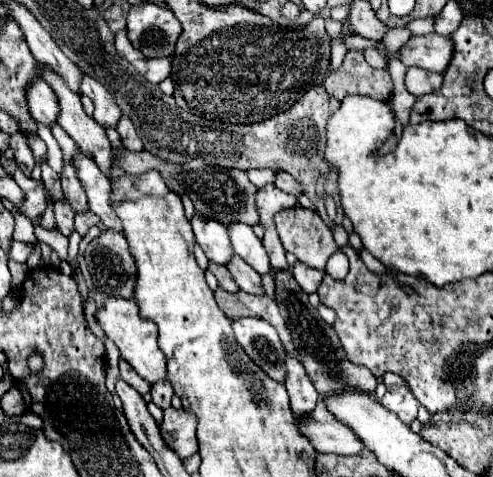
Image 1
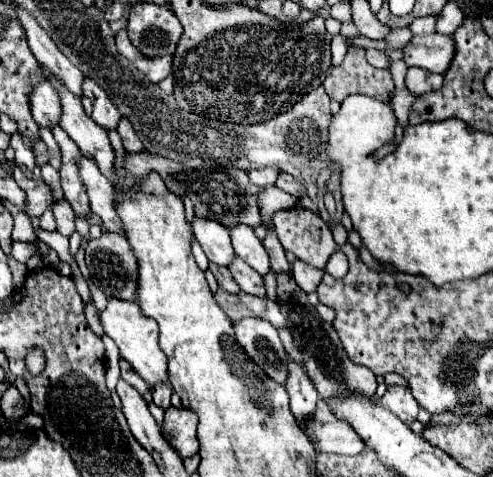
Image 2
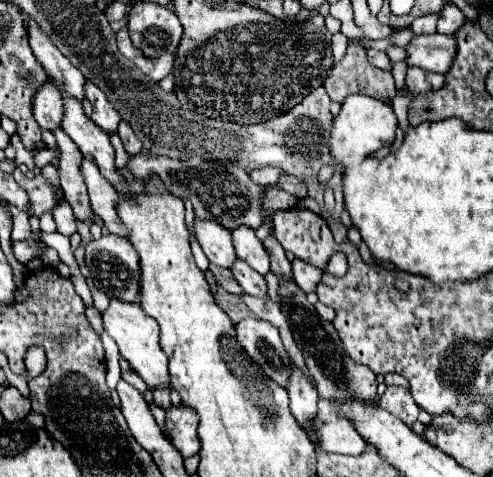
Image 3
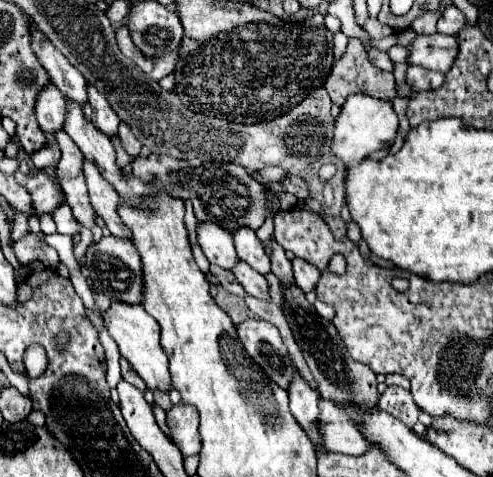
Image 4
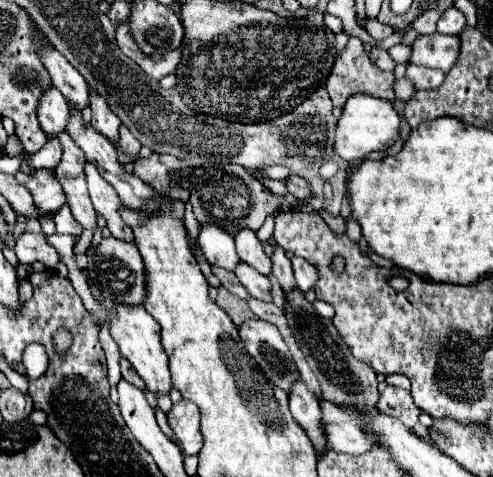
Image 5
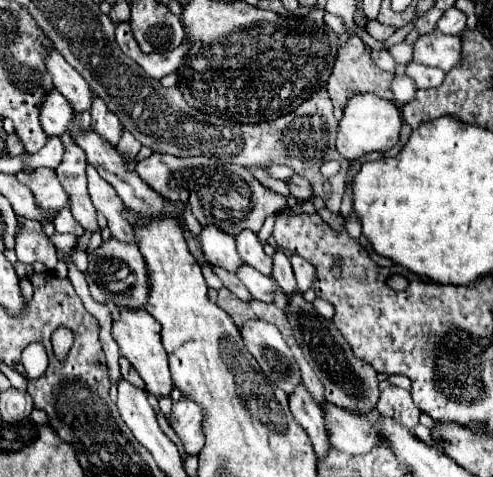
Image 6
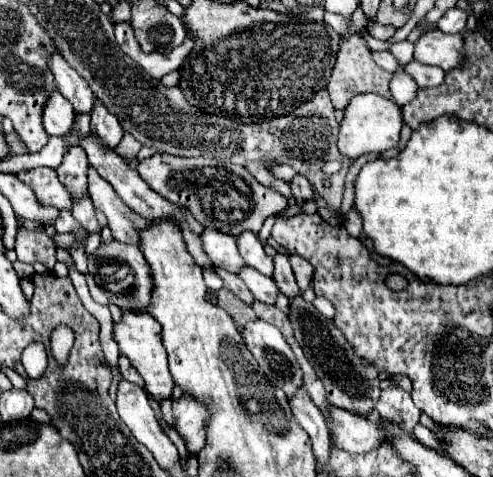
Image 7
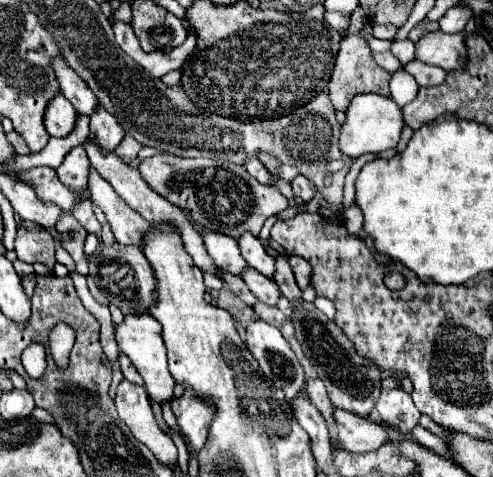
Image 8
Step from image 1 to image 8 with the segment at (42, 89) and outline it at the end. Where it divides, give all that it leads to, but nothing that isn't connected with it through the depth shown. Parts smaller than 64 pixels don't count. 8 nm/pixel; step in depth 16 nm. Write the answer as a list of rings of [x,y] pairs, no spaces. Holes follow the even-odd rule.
[[[54,96],[44,116],[48,134],[56,138],[66,138],[76,128],[76,122],[78,122],[78,112],[74,110],[74,106],[64,96]]]

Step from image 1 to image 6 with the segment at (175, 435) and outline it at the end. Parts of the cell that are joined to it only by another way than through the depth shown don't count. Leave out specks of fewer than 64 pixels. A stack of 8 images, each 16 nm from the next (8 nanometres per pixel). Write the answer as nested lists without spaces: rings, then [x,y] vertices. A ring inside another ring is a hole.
[[[180,398],[172,404],[172,428],[184,442],[184,448],[188,454],[198,454],[204,446],[204,410],[190,398]]]

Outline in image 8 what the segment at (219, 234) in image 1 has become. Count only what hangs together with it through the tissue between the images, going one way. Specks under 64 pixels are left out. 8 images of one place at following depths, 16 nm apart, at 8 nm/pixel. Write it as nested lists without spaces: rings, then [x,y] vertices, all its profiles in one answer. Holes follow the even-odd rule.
[[[206,232],[204,246],[208,248],[208,254],[212,256],[218,268],[232,272],[236,276],[240,276],[248,268],[236,240],[228,240],[228,236],[216,236],[216,232]]]

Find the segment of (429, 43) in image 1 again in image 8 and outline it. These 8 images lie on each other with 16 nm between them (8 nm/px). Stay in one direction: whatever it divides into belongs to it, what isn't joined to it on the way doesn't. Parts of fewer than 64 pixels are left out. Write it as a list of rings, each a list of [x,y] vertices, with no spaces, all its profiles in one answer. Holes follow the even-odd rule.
[[[442,30],[430,32],[416,42],[416,60],[424,60],[432,66],[440,66],[446,72],[466,66],[466,36],[446,34]],[[464,48],[464,56],[462,56]]]

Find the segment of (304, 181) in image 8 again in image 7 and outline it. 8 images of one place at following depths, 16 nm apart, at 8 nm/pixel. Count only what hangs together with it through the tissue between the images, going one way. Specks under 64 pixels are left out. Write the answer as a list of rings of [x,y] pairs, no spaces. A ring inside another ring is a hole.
[[[294,176],[294,180],[290,182],[290,186],[292,186],[294,198],[298,198],[302,202],[308,202],[308,200],[314,198],[314,186],[304,176]]]

